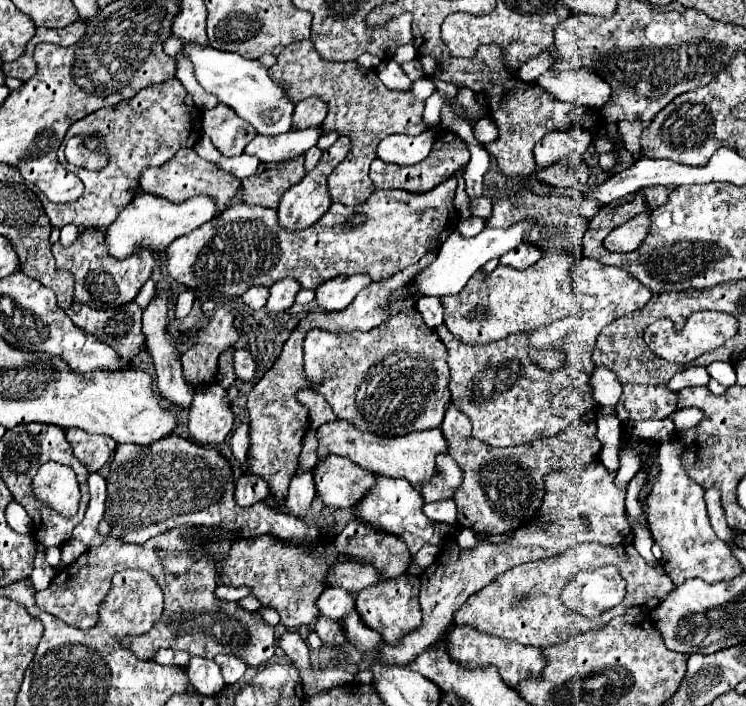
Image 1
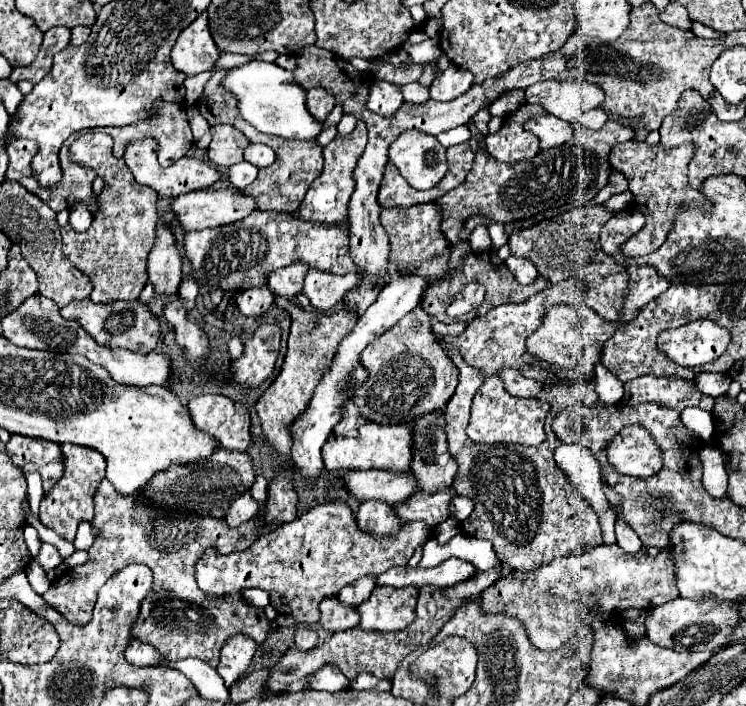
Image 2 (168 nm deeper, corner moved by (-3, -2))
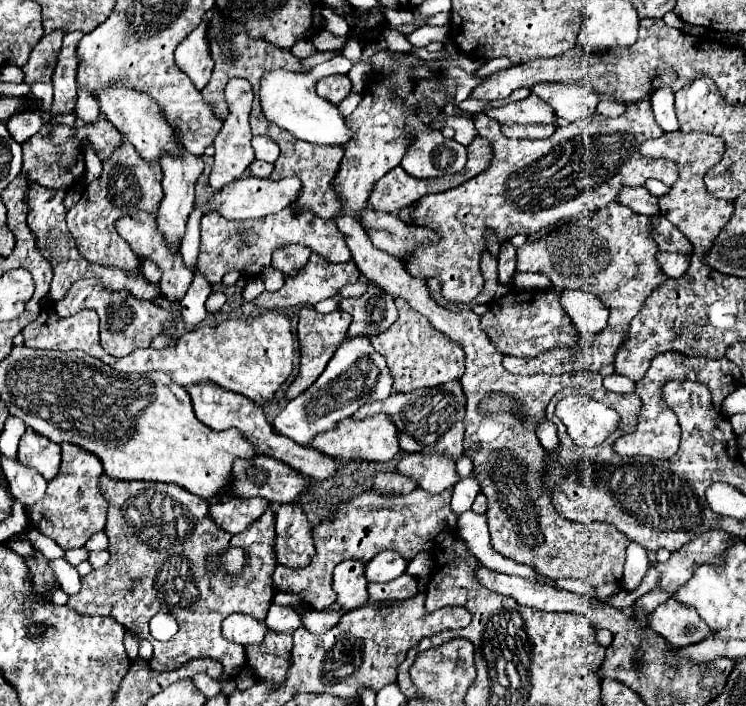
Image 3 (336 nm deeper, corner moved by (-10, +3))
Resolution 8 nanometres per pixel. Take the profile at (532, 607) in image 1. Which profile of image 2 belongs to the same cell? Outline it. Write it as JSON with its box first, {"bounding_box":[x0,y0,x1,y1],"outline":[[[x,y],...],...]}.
{"bounding_box":[479,544,677,650],"outline":[[[599,544],[587,554],[555,558],[539,570],[519,570],[499,578],[481,594],[479,606],[487,616],[507,614],[523,622],[531,644],[539,650],[557,650],[579,632],[579,624],[595,622],[595,606],[597,618],[605,620],[625,610],[651,612],[677,596],[675,568],[667,550],[651,558],[645,550],[627,554],[619,544]]]}

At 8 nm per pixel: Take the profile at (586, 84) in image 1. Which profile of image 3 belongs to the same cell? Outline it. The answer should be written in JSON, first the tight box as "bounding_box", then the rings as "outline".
{"bounding_box":[532,83,600,123],"outline":[[[538,83],[532,87],[532,91],[550,103],[554,109],[554,115],[560,121],[574,123],[588,115],[596,113],[596,105],[600,101],[600,95],[594,93],[588,85],[566,85],[566,83]]]}

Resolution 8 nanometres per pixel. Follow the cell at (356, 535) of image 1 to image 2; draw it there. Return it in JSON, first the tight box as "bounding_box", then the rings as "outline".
{"bounding_box":[357,502,401,536],"outline":[[[361,502],[357,512],[357,526],[363,532],[369,532],[371,536],[395,536],[401,528],[399,518],[393,512],[393,506],[385,502]]]}

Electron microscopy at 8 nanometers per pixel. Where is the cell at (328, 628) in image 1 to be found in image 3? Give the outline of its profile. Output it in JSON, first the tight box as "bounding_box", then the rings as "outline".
{"bounding_box":[334,561,368,609],"outline":[[[342,561],[334,569],[334,591],[336,591],[336,603],[346,609],[358,609],[366,605],[368,601],[368,581],[364,575],[366,563],[364,561]]]}

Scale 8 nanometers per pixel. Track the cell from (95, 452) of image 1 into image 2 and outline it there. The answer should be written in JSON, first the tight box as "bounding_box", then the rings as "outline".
{"bounding_box":[39,444,107,540],"outline":[[[63,444],[63,458],[65,458],[65,474],[63,478],[53,486],[49,494],[43,496],[39,518],[41,522],[55,530],[59,536],[73,540],[77,532],[77,524],[83,520],[93,520],[93,494],[101,480],[105,478],[105,466],[107,462],[97,450],[87,450],[87,446],[75,446],[75,444]]]}

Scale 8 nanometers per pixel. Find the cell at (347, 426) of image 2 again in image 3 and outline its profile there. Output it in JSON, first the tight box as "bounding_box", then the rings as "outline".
{"bounding_box":[358,381,466,457],"outline":[[[448,381],[446,385],[436,385],[434,389],[416,389],[414,393],[394,393],[392,397],[388,397],[386,401],[378,401],[378,403],[372,403],[372,405],[366,405],[366,407],[362,407],[360,411],[358,411],[358,417],[360,417],[360,413],[364,413],[364,417],[366,415],[376,415],[376,413],[386,413],[388,417],[390,417],[390,421],[396,425],[396,429],[398,429],[398,443],[400,443],[400,449],[404,449],[404,451],[408,451],[408,453],[440,453],[440,455],[450,455],[450,457],[460,457],[462,455],[462,439],[464,439],[464,409],[466,409],[466,397],[464,397],[464,393],[462,393],[462,385],[460,385],[460,381]]]}

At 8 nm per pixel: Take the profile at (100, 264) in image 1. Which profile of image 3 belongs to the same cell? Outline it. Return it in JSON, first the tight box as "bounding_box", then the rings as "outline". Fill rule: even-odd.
{"bounding_box":[68,141,164,273],"outline":[[[122,141],[122,145],[114,151],[114,157],[102,161],[102,175],[88,183],[80,201],[68,211],[68,229],[76,239],[78,251],[92,263],[120,267],[128,273],[140,273],[141,257],[136,255],[127,242],[117,234],[115,221],[122,209],[136,211],[154,211],[158,209],[164,193],[162,193],[162,171],[158,161],[142,161],[138,157],[134,145],[130,141]],[[112,185],[122,185],[112,189]]]}

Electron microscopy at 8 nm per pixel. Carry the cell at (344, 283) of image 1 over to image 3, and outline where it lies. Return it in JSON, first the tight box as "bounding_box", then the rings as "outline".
{"bounding_box":[241,253,360,317],"outline":[[[312,253],[310,261],[306,263],[306,269],[302,269],[302,273],[294,273],[294,277],[284,277],[284,287],[278,289],[276,293],[268,293],[264,291],[258,301],[244,302],[241,310],[246,317],[251,317],[254,307],[264,307],[264,309],[286,309],[286,307],[312,307],[322,299],[330,299],[334,297],[342,285],[346,283],[356,283],[360,277],[358,267],[354,261],[346,261],[346,263],[330,263],[326,261],[322,255]]]}

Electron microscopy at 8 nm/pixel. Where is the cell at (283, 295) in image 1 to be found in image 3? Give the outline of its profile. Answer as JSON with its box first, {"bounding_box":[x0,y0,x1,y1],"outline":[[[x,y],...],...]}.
{"bounding_box":[272,245,310,275],"outline":[[[284,245],[274,249],[274,257],[272,257],[272,267],[280,269],[286,275],[292,275],[296,271],[300,271],[308,257],[310,257],[310,249],[306,249],[304,245]]]}

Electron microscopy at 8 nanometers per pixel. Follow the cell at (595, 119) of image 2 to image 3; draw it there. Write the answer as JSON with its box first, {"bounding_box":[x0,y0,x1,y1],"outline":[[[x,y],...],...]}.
{"bounding_box":[598,97,626,117],"outline":[[[602,97],[602,101],[598,103],[598,113],[604,117],[620,117],[626,111],[626,103],[614,101],[610,97]]]}

